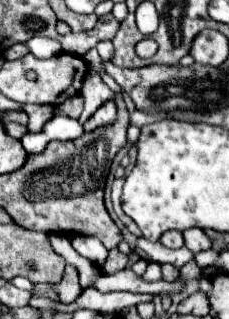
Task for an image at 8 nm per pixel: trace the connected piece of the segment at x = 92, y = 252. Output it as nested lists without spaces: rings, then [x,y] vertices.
[[[77,235],[73,241],[71,241],[71,245],[73,245],[73,249],[79,253],[79,255],[83,255],[83,257],[87,257],[91,263],[95,263],[95,267],[99,267],[101,269],[101,265],[105,263],[105,259],[107,259],[107,249],[105,249],[105,245],[101,245],[101,241],[97,241],[97,237],[85,237],[85,235]]]

